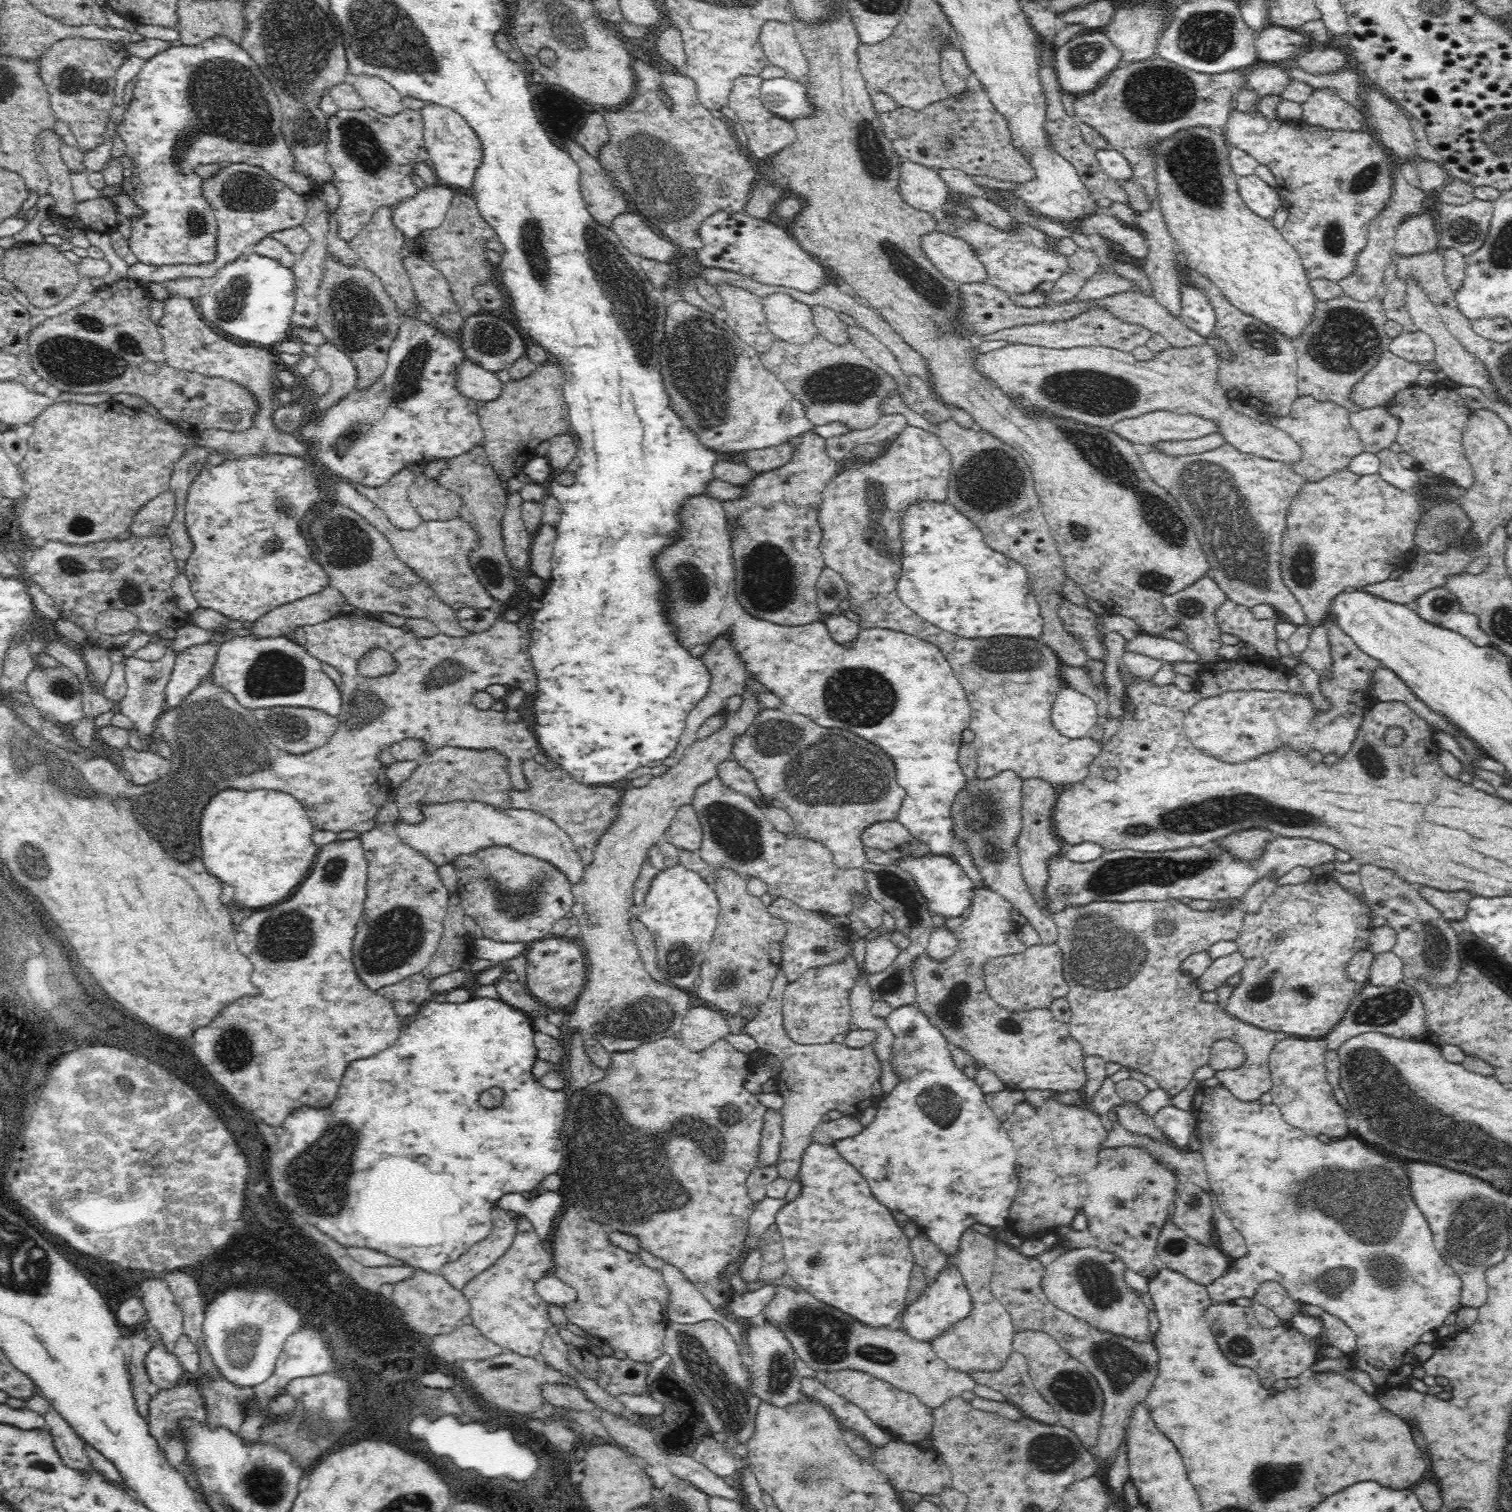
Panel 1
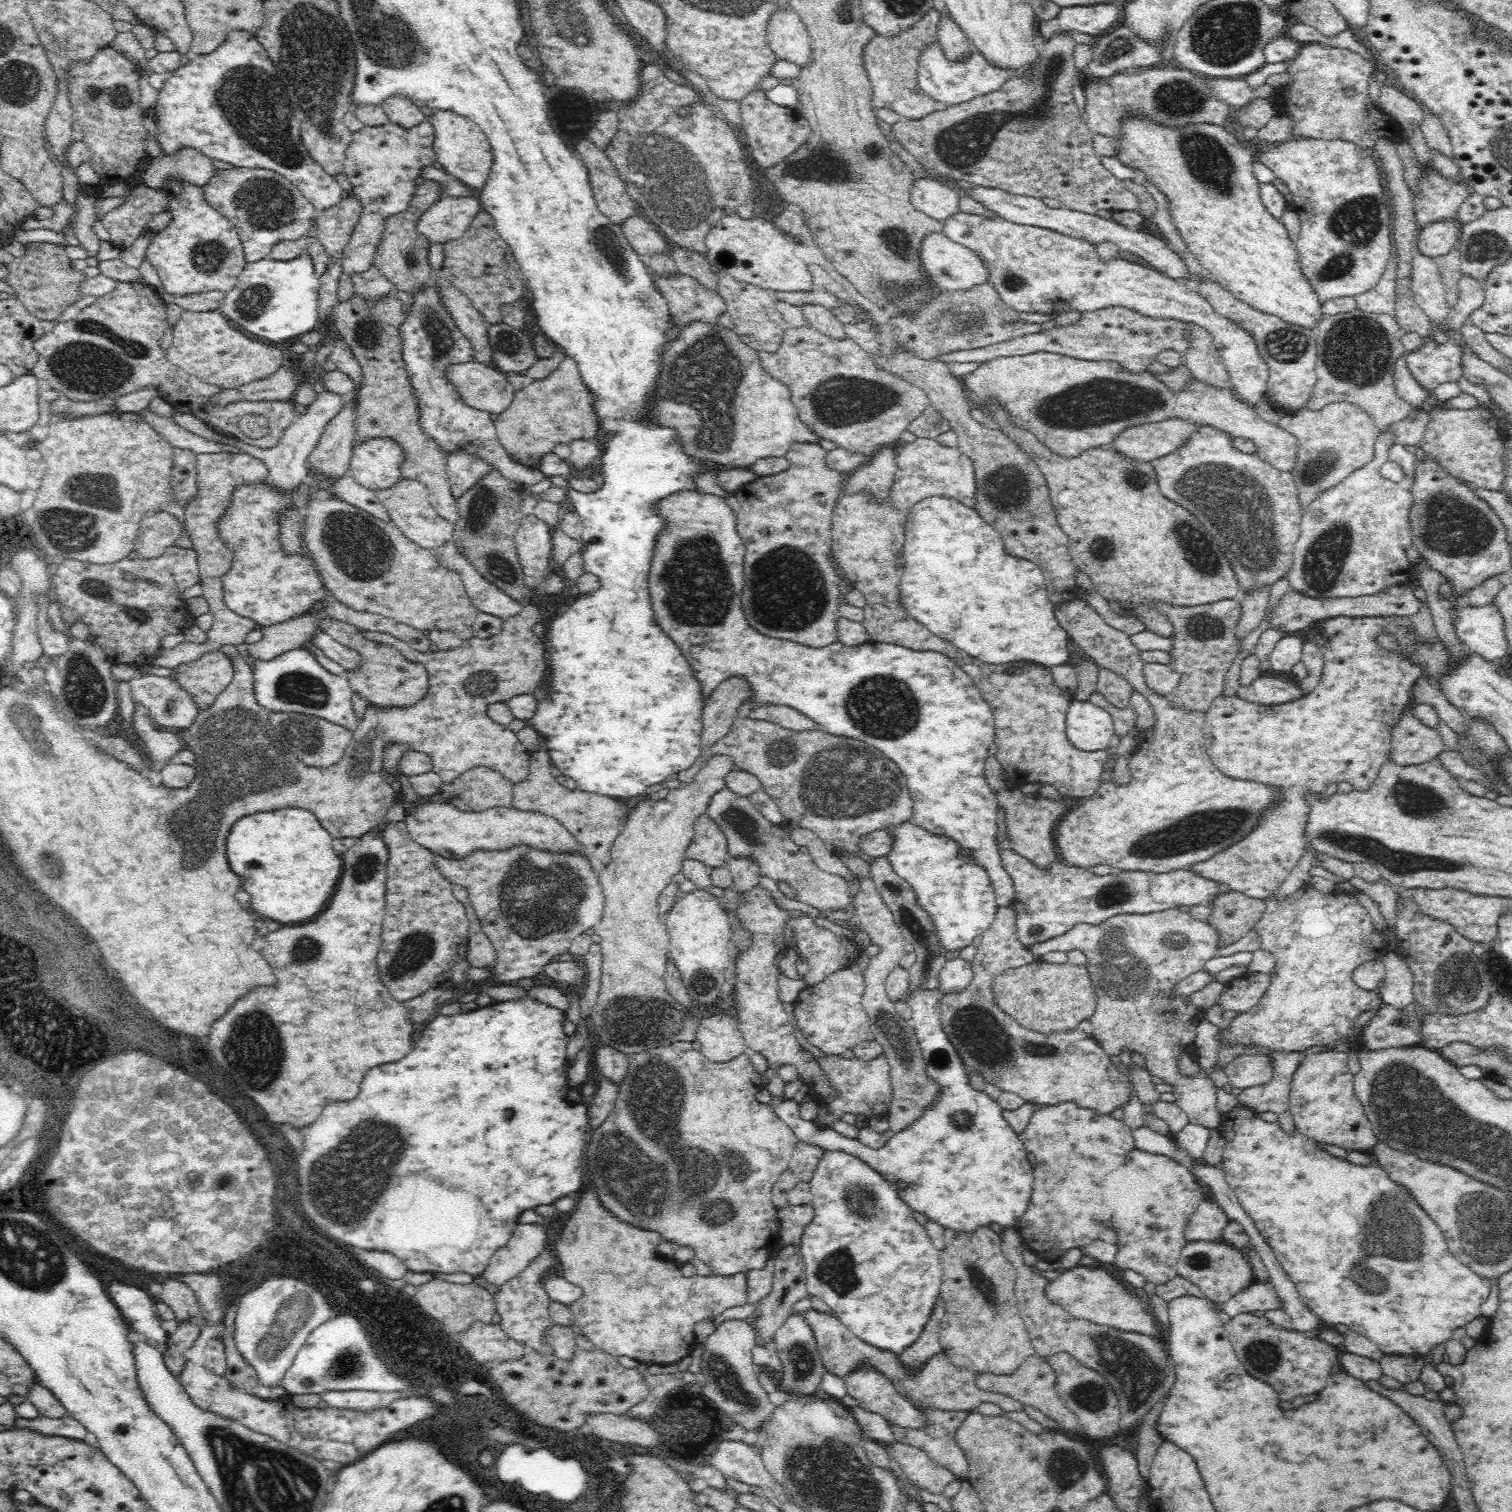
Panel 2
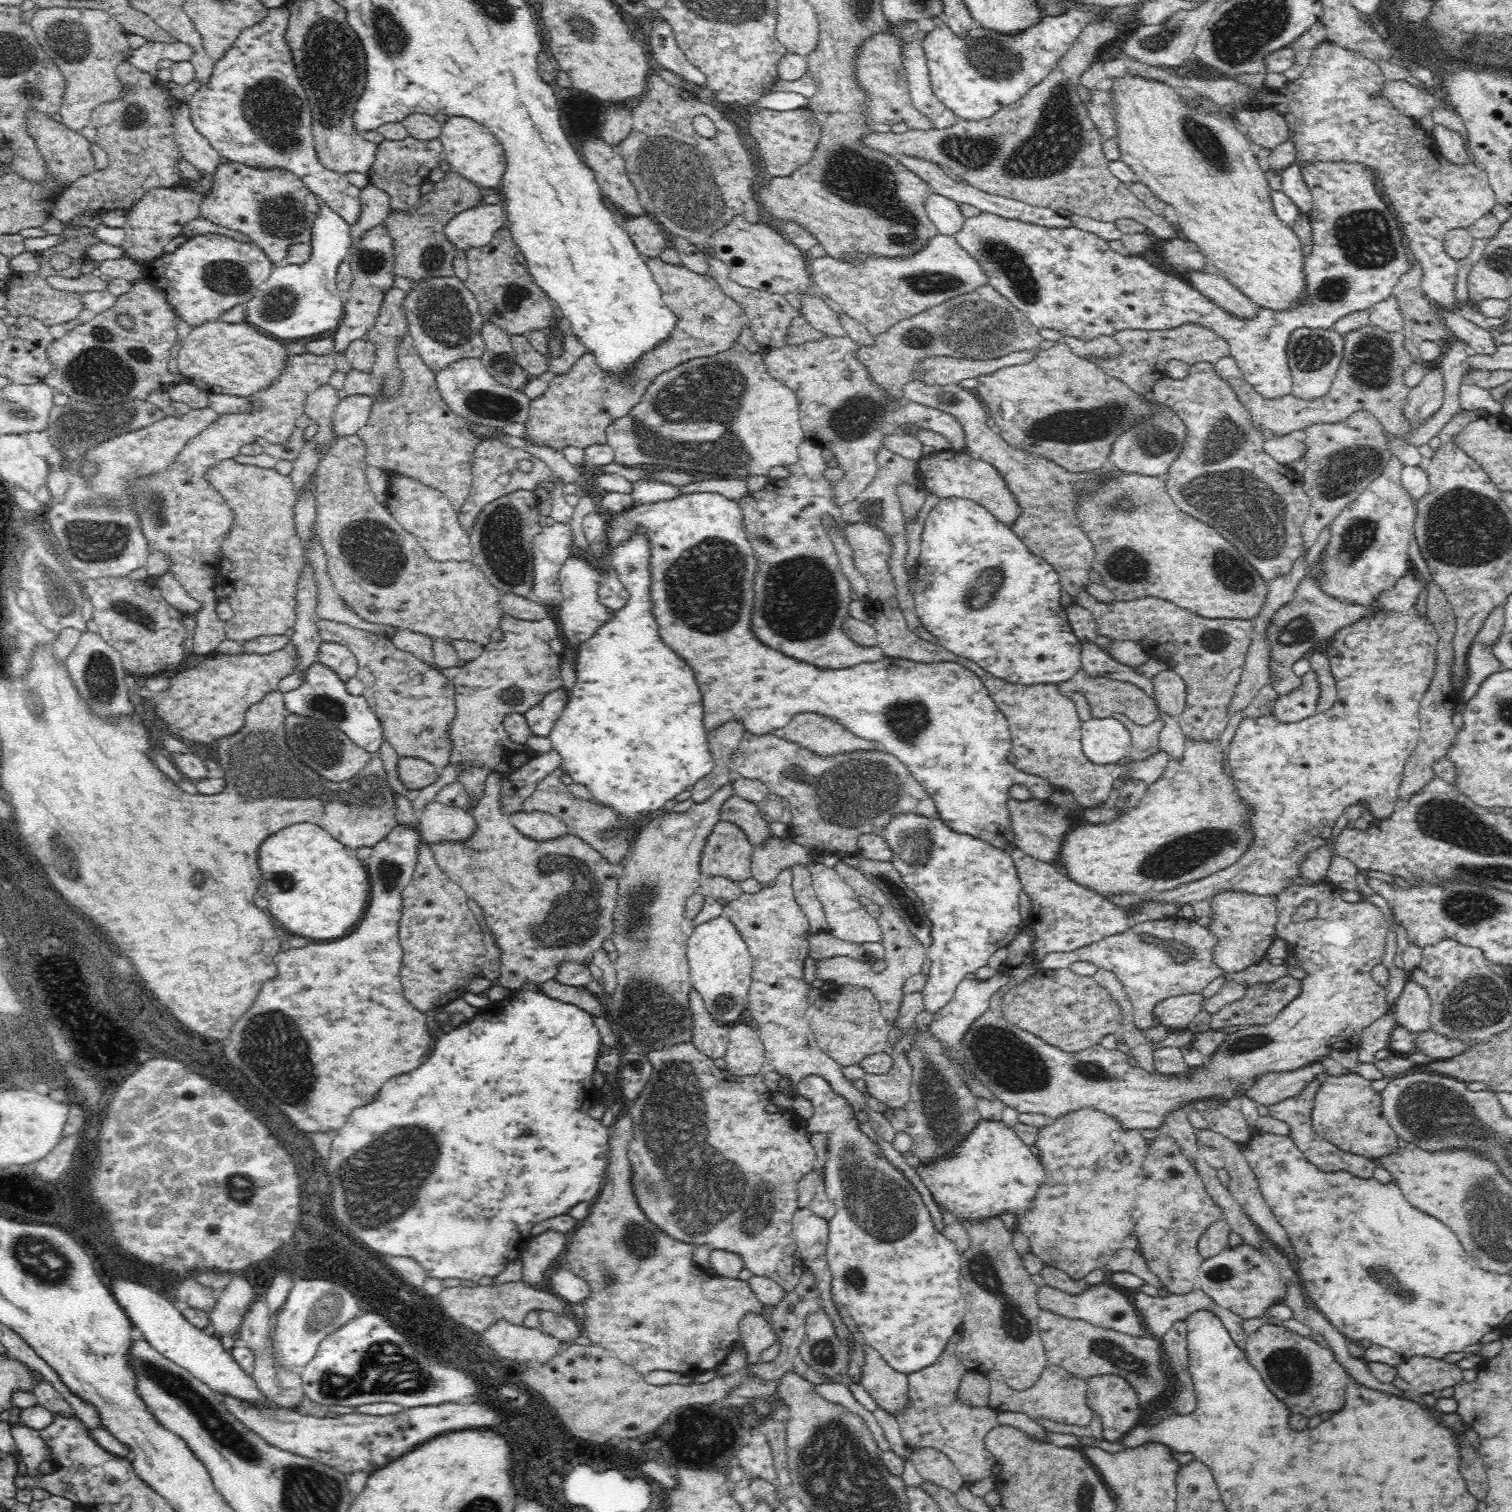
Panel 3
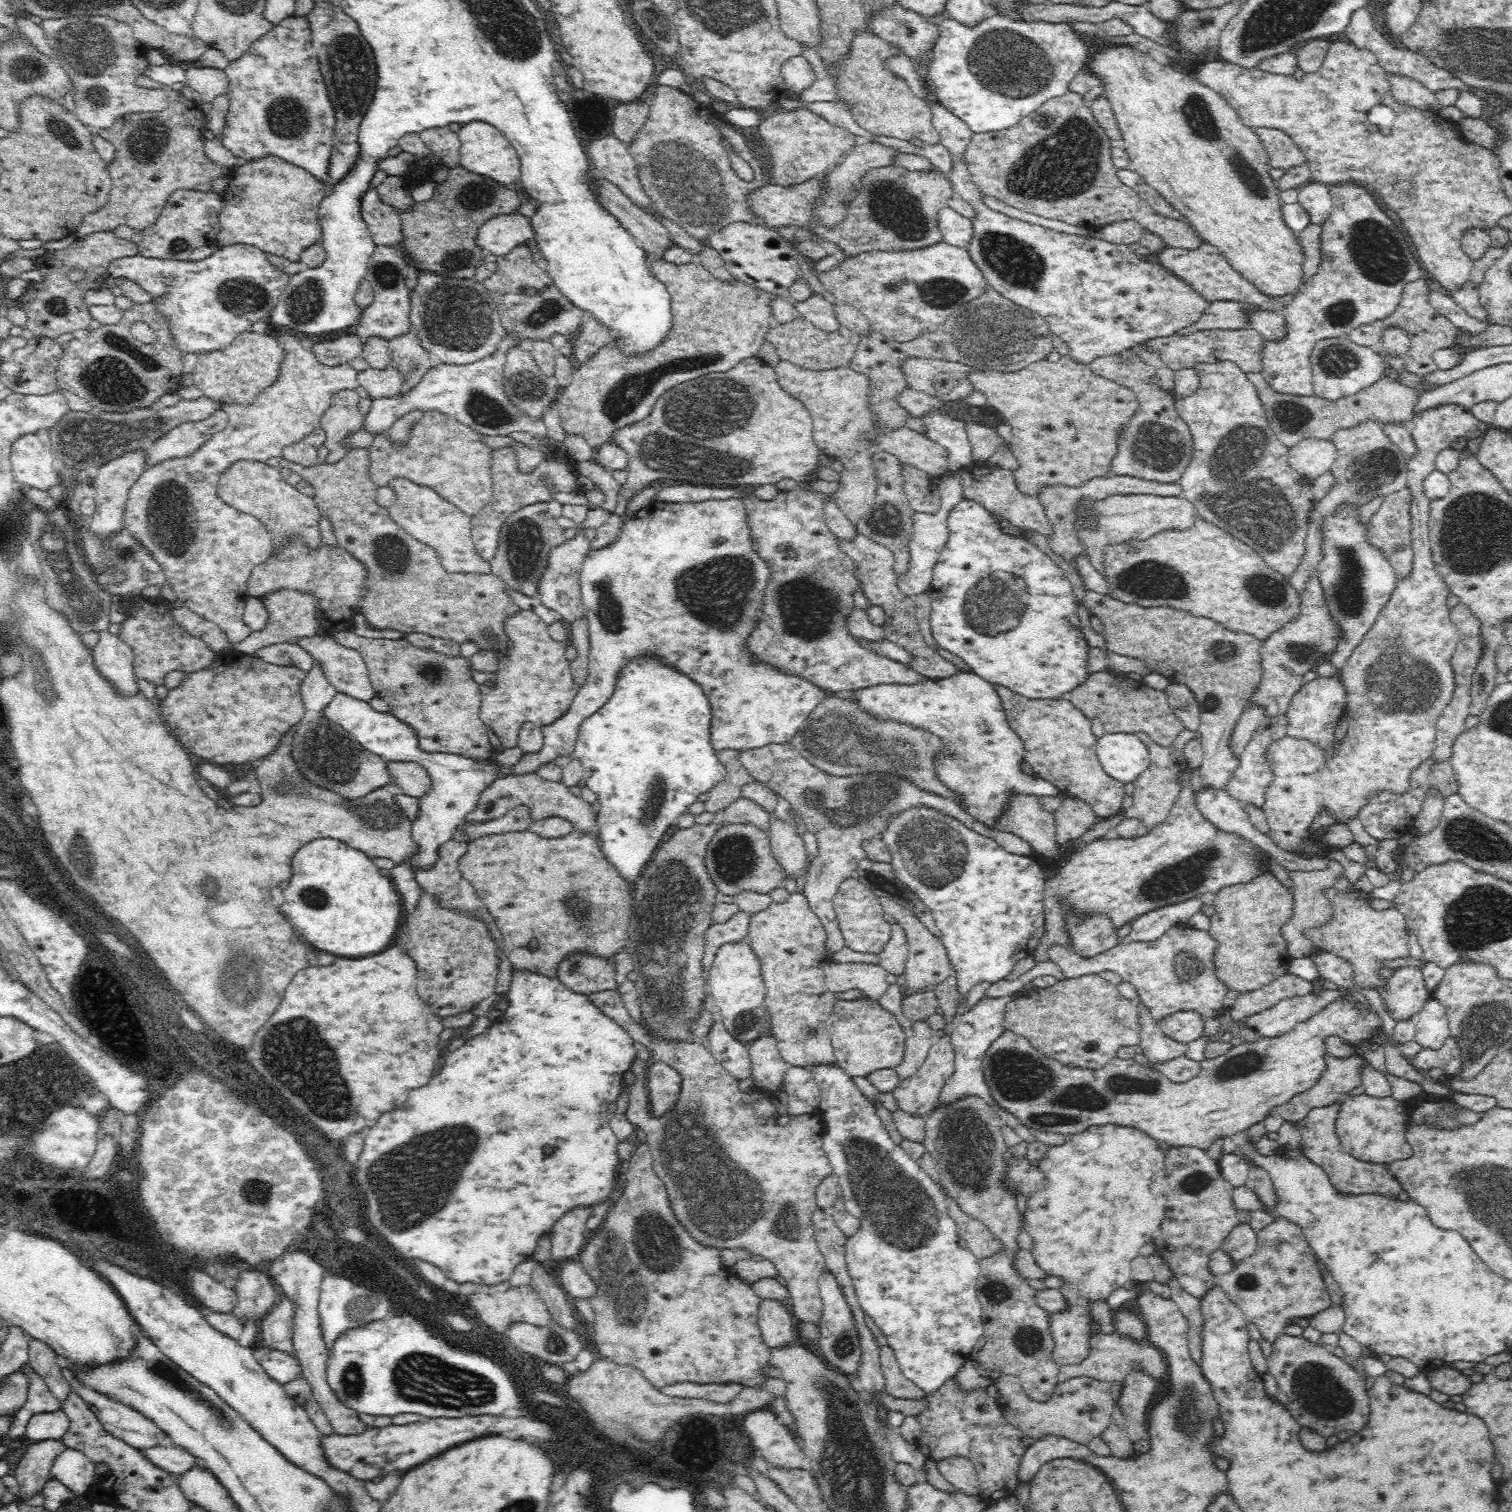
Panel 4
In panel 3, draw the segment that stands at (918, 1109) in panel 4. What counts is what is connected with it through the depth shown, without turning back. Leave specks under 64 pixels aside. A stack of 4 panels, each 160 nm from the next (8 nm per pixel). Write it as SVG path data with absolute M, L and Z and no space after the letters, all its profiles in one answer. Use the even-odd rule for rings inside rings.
M889 1044L889 1054L893 1061L888 1070L883 1073L870 1073L864 1071L862 1084L867 1096L886 1104L888 1108L904 1108L909 1101L909 1082L911 1079L911 1066L906 1060L906 1053L902 1044Z

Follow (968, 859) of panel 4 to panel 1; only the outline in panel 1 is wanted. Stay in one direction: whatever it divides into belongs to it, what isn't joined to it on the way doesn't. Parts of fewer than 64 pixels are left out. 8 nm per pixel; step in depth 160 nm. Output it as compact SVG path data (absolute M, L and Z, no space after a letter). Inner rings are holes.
M917 845L898 850L895 854L899 857L896 861L898 865L912 875L916 886L928 900L932 914L940 920L966 914L967 906L972 904L971 896L975 894L976 882L961 869L962 866L955 859L924 851ZM907 1004L896 1007L892 1010L888 1016L883 1018L886 1026L891 1034L891 1041L889 1042L889 1051L887 1052L887 1062L891 1066L891 1071L897 1076L897 1081L891 1086L889 1091L883 1093L880 1096L878 1102L874 1103L872 1122L865 1125L860 1129L858 1134L854 1136L848 1136L848 1138L840 1138L833 1143L833 1148L837 1150L840 1157L844 1158L844 1161L850 1162L858 1172L860 1176L866 1180L872 1196L888 1210L896 1210L896 1212L902 1212L906 1214L910 1220L916 1220L918 1226L922 1226L922 1232L932 1244L936 1244L936 1248L940 1248L940 1254L944 1256L952 1256L957 1252L961 1236L964 1230L974 1224L984 1224L984 1226L991 1226L995 1229L1002 1228L1010 1225L1010 1206L1016 1197L1019 1188L1019 1176L1014 1170L1016 1165L1016 1147L1012 1140L1008 1139L1006 1130L1002 1129L1001 1122L990 1107L983 1101L984 1092L974 1082L974 1079L970 1079L964 1071L957 1068L954 1065L952 1055L950 1053L949 1043L943 1037L943 1034L925 1017L924 1012L920 1010L914 1004Z

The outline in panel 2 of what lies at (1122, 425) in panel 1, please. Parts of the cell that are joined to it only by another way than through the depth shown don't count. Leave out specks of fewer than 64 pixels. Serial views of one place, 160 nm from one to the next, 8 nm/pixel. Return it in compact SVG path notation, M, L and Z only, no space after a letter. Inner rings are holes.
M1181 418L1148 422L1121 430L1109 444L1133 460L1151 462L1186 444L1199 429L1199 424Z

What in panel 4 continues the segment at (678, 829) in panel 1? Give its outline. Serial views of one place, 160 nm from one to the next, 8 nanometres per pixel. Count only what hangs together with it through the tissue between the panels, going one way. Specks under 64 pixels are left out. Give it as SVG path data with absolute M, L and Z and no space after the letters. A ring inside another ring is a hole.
M723 823L710 839L705 867L718 892L732 896L741 890L766 893L783 887L781 866L772 858L767 833L756 826L744 823Z

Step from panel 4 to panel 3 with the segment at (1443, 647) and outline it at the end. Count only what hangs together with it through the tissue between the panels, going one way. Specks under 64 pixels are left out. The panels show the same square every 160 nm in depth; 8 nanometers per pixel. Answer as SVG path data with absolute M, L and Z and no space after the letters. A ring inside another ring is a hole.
M1425 364L1421 379L1410 389L1406 414L1411 426L1426 422L1444 402L1443 371ZM1412 566L1412 569L1404 575L1390 590L1384 591L1379 594L1379 598L1375 601L1377 612L1368 617L1362 617L1356 622L1350 623L1346 626L1340 627L1333 632L1329 639L1330 644L1323 652L1330 662L1330 671L1332 672L1334 681L1336 681L1335 692L1337 693L1336 700L1328 710L1322 710L1296 720L1296 722L1281 722L1276 720L1273 715L1268 716L1242 716L1240 722L1234 728L1234 734L1226 746L1226 768L1230 770L1230 778L1232 779L1237 794L1244 798L1246 803L1250 803L1251 826L1253 830L1252 842L1247 846L1247 849L1240 855L1233 863L1216 869L1203 877L1180 883L1174 888L1160 891L1160 898L1172 900L1176 898L1180 904L1193 904L1203 899L1210 900L1212 895L1215 895L1220 890L1234 890L1248 894L1256 894L1260 896L1273 896L1281 893L1294 878L1301 876L1300 864L1306 860L1308 853L1315 848L1322 847L1326 844L1326 840L1332 836L1329 827L1332 826L1335 818L1342 816L1345 808L1348 805L1354 805L1363 801L1366 804L1367 810L1374 817L1385 817L1392 812L1393 800L1398 797L1398 786L1402 782L1403 768L1406 757L1412 752L1415 747L1417 739L1417 732L1419 729L1418 723L1418 699L1422 693L1428 688L1434 668L1436 668L1436 642L1438 642L1437 631L1434 630L1430 621L1421 616L1418 610L1414 607L1414 600L1418 600L1420 594L1423 592L1423 584L1425 578L1421 573L1418 573Z

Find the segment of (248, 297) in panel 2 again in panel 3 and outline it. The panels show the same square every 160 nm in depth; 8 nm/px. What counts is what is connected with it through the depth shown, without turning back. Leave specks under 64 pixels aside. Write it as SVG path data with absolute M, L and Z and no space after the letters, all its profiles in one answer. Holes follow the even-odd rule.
M320 207L317 217L311 222L310 258L297 265L273 264L265 281L256 284L243 302L245 322L271 337L282 340L306 338L332 330L342 320L345 294L335 285L335 270L344 257L352 258L352 247L356 242L352 242L348 222L328 207Z

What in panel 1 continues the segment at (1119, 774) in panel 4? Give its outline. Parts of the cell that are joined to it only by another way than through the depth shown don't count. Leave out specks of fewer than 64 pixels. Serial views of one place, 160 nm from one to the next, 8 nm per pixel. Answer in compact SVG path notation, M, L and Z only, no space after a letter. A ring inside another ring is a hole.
M1065 684L1053 696L1050 719L1060 734L1070 738L1090 737L1091 730L1102 722L1095 702Z

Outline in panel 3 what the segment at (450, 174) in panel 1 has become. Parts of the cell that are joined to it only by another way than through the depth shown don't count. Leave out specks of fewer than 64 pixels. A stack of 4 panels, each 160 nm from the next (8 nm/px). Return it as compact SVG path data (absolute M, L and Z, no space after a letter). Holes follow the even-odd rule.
M449 116L440 127L442 159L452 170L479 187L496 187L506 168L505 152L496 137L482 124L468 117Z

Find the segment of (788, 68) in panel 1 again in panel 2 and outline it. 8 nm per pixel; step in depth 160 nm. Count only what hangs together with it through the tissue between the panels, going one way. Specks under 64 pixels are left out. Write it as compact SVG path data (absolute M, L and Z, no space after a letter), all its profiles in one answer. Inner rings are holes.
M791 8L776 12L768 21L767 28L767 45L778 59L799 67L812 62L810 36Z

